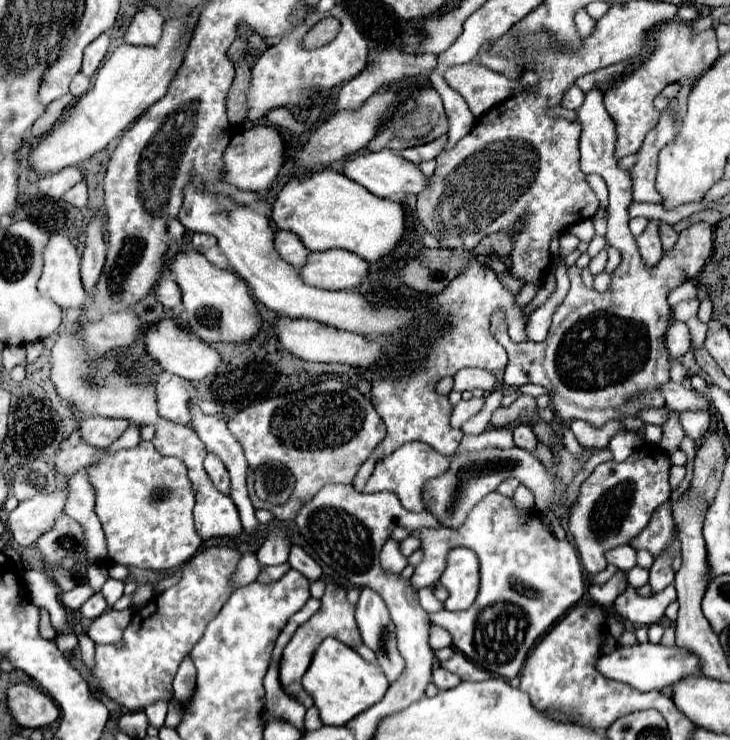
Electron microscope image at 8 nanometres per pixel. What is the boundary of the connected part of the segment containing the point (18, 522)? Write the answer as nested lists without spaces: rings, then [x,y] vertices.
[[[68,484],[56,488],[52,494],[38,494],[30,500],[18,504],[16,510],[8,514],[8,528],[18,546],[32,546],[44,532],[48,532],[56,518],[64,514],[64,504],[68,498]]]

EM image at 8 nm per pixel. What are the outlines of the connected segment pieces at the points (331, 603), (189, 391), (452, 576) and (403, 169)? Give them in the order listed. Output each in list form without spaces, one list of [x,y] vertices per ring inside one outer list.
[[[326,584],[326,590],[324,590],[324,596],[320,598],[320,602],[322,602],[320,610],[294,632],[292,640],[284,648],[284,656],[282,656],[282,662],[280,662],[280,684],[284,686],[286,694],[296,698],[304,708],[312,706],[312,698],[308,694],[304,694],[304,688],[302,688],[300,680],[310,666],[310,660],[312,660],[312,654],[314,654],[316,646],[320,646],[320,642],[328,636],[344,642],[346,646],[356,646],[360,642],[358,626],[356,626],[356,620],[354,620],[354,610],[356,608],[346,600],[346,590],[338,584]]]
[[[172,376],[168,382],[158,384],[156,392],[158,392],[160,416],[164,416],[172,422],[178,422],[178,424],[190,422],[188,406],[196,398],[196,386],[190,380],[184,380],[180,376]]]
[[[452,548],[446,558],[446,570],[440,576],[440,584],[448,590],[446,608],[466,610],[478,594],[478,558],[468,548]]]
[[[380,150],[380,152],[364,152],[360,156],[352,156],[344,164],[344,174],[354,180],[356,184],[364,186],[368,192],[374,196],[387,198],[396,202],[401,202],[407,194],[420,194],[422,190],[428,188],[430,178],[420,172],[420,168],[392,150]]]

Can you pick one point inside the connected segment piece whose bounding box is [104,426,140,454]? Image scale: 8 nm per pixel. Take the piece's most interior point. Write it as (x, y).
(131, 437)

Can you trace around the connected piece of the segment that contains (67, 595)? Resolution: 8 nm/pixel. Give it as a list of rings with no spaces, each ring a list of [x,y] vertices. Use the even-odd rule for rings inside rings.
[[[76,586],[74,590],[64,592],[64,594],[60,596],[60,600],[62,600],[62,604],[64,604],[66,608],[70,608],[70,610],[78,610],[78,608],[80,608],[92,594],[94,594],[94,592],[90,590],[90,586]]]

